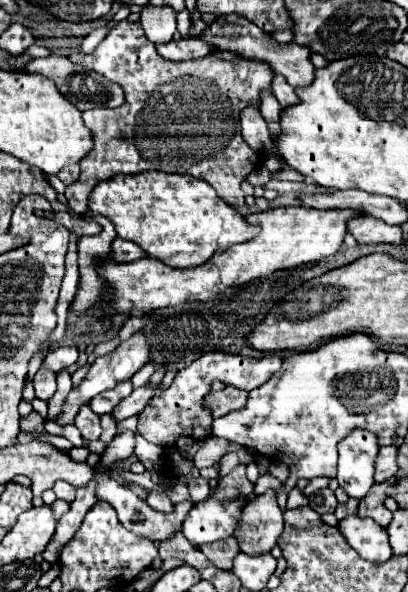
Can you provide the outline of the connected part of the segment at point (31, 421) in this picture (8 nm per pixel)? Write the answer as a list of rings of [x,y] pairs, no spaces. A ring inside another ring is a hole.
[[[31,412],[27,418],[21,420],[21,430],[43,430],[43,418],[37,412]]]

